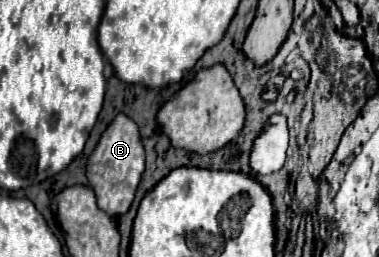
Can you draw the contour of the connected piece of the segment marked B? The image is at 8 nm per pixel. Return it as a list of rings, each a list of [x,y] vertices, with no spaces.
[[[118,114],[112,120],[112,124],[106,128],[106,132],[102,134],[86,166],[86,176],[88,176],[90,188],[94,190],[98,198],[100,210],[104,210],[114,220],[124,216],[132,206],[142,172],[144,172],[144,148],[138,134],[138,126],[128,116]]]

